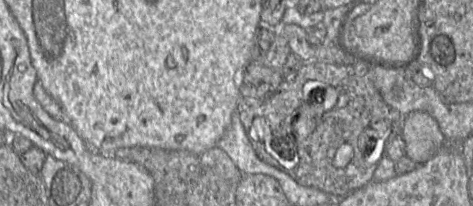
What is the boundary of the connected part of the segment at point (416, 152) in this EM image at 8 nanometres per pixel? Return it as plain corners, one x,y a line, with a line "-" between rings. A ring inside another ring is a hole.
414,111
403,118
401,136
406,144
406,156
417,165
430,160
446,142
437,121
425,111

